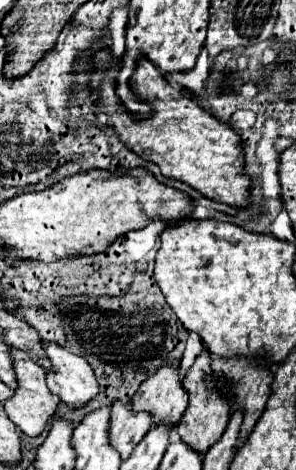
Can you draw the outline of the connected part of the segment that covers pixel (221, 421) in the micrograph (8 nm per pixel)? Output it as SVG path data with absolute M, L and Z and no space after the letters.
M204 351L194 365L190 367L190 371L184 377L184 389L188 393L188 409L182 415L180 423L178 423L178 435L186 445L192 445L192 449L196 449L198 453L206 453L206 449L212 447L212 443L216 443L226 425L228 425L228 411L230 411L230 401L220 393L220 389L216 389L216 381L212 377L212 369L210 369L210 353Z

